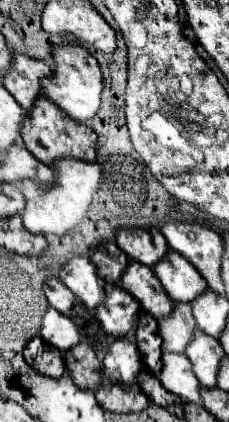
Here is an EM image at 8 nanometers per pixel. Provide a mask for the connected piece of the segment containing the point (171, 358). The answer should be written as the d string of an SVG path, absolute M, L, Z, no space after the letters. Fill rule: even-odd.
M163 352L163 372L157 378L169 392L179 396L183 404L201 404L201 384L185 354Z

